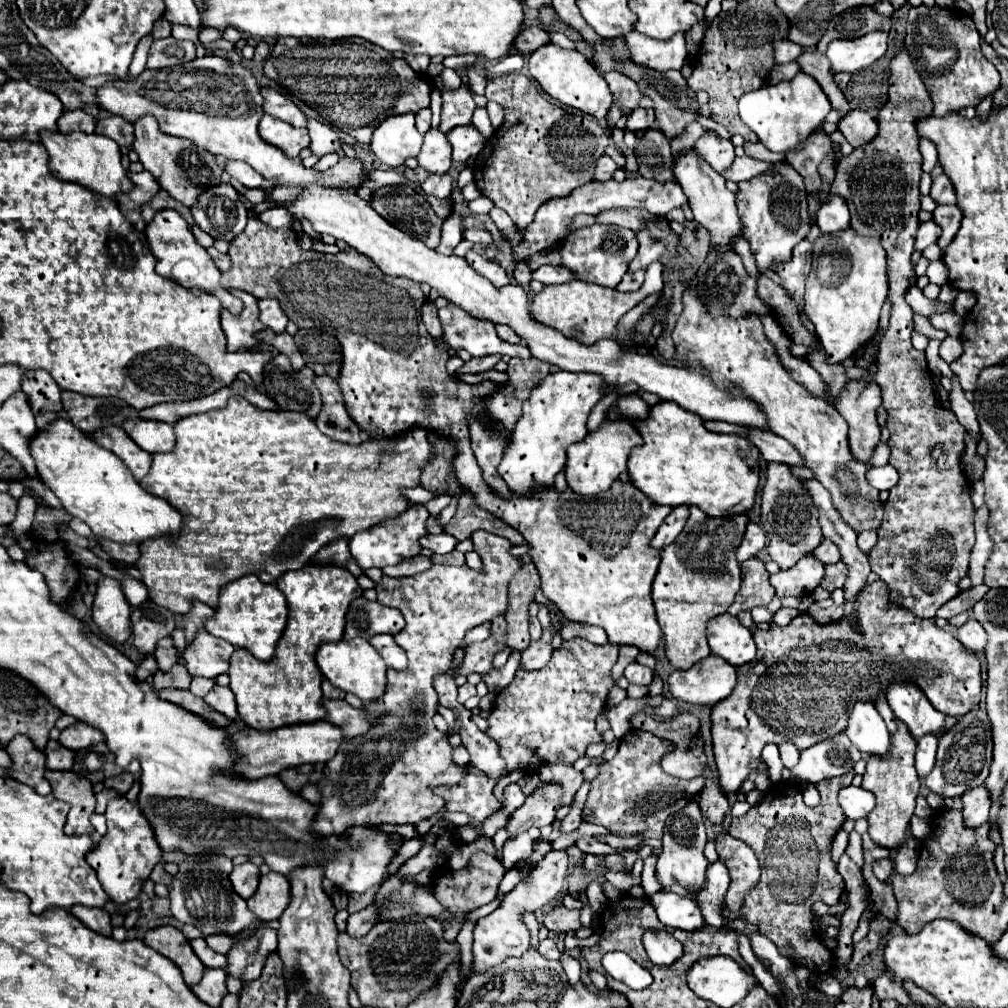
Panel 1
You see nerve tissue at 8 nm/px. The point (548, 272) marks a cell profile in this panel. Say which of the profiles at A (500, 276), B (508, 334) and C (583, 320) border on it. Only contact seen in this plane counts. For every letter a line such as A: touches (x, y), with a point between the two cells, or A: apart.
A: apart
B: apart
C: touches (561, 283)

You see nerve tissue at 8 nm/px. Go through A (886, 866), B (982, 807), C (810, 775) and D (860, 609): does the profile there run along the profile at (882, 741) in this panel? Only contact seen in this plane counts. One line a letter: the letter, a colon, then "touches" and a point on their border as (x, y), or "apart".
A: apart
B: apart
C: touches (853, 744)
D: touches (852, 709)

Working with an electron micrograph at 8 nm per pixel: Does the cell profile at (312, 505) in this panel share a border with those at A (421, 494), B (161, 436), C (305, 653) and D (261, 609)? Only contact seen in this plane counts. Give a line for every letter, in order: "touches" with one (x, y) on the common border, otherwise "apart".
A: touches (409, 488)
B: touches (175, 443)
C: touches (291, 570)
D: touches (241, 577)

